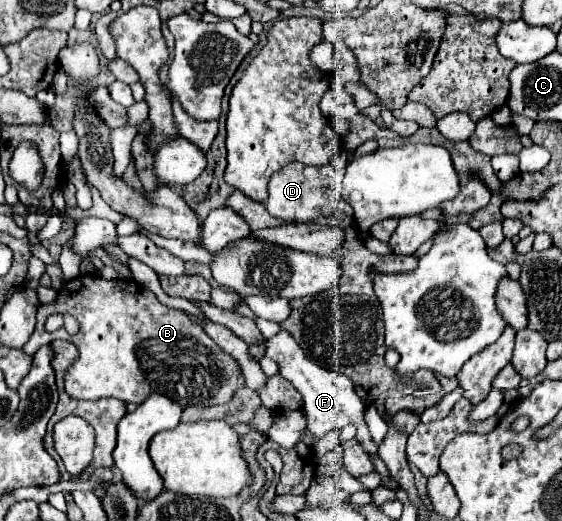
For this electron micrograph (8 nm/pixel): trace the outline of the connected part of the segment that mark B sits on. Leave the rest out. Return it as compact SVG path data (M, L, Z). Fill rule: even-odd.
M92 274L92 276L78 276L78 278L70 280L70 282L64 282L62 290L58 292L58 300L56 300L54 304L48 304L48 306L40 306L40 308L38 308L38 322L36 322L36 330L34 330L34 334L30 336L30 340L26 342L24 350L26 350L28 354L34 354L40 346L44 346L44 344L52 344L52 342L54 342L54 340L58 340L58 338L64 338L64 340L74 342L74 344L78 346L78 350L80 350L80 358L78 358L78 362L74 362L74 364L70 366L68 374L66 374L66 390L72 394L72 398L78 398L78 400L118 398L118 400L124 400L124 402L142 404L148 396L152 396L152 394L162 394L162 396L166 396L166 398L174 400L176 404L180 404L182 408L194 406L194 408L202 410L202 408L206 408L206 406L216 406L216 404L226 404L226 402L230 402L230 400L234 398L234 394L238 392L238 388L242 388L242 386L244 386L244 376L242 376L242 370L240 370L240 364L236 362L236 358L232 358L232 356L230 356L230 354L226 354L226 352L224 352L224 350L222 350L216 342L212 342L200 326L192 324L192 322L186 318L186 314L184 314L182 310L172 310L172 308L166 308L164 304L160 304L160 302L156 300L156 296L154 296L150 290L146 290L146 288L138 286L134 280L128 280L128 282L126 282L126 280L104 280L104 278L100 278L98 274ZM54 312L56 312L56 314L58 314L58 312L72 314L72 316L80 322L80 332L78 332L78 334L74 334L74 336L70 336L70 334L48 334L48 332L44 330L44 322L46 322L46 318L48 318L50 314L54 314Z

